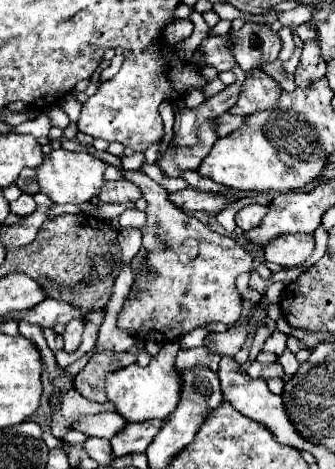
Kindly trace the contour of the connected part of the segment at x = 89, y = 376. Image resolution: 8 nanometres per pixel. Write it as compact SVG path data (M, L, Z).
M110 350L94 352L90 362L86 364L86 368L82 372L78 372L74 388L86 396L104 396L106 398L104 378L106 378L108 370L118 370L118 368L124 368L134 362L136 362L136 354L132 354L132 352L110 352Z

